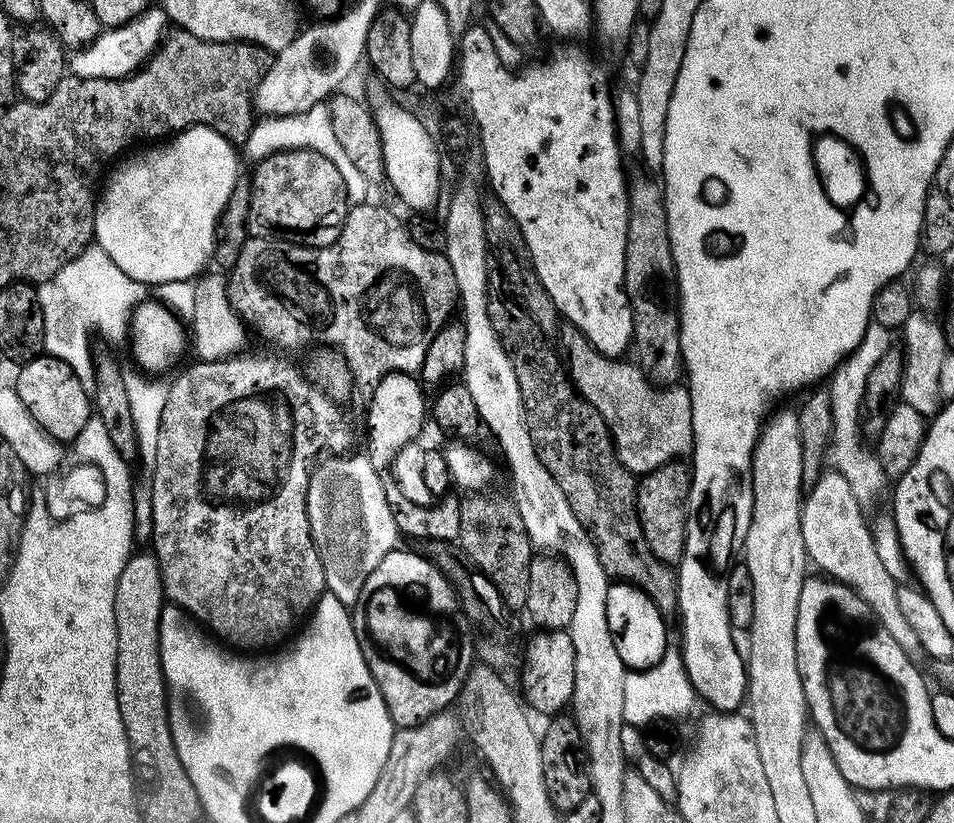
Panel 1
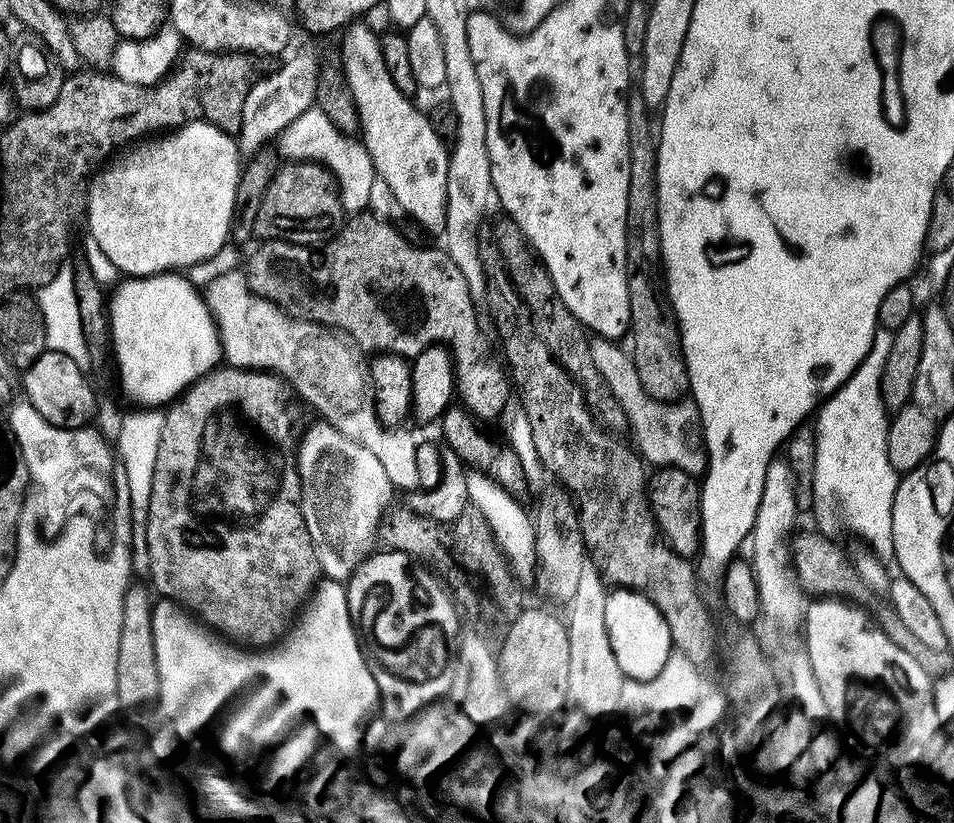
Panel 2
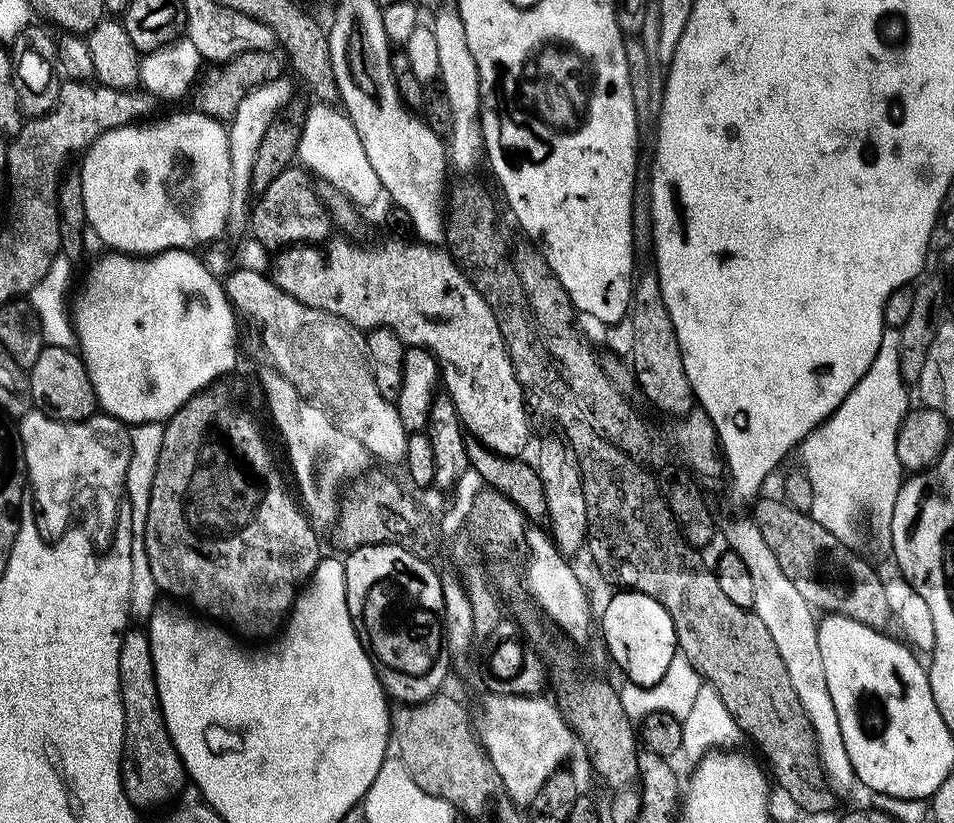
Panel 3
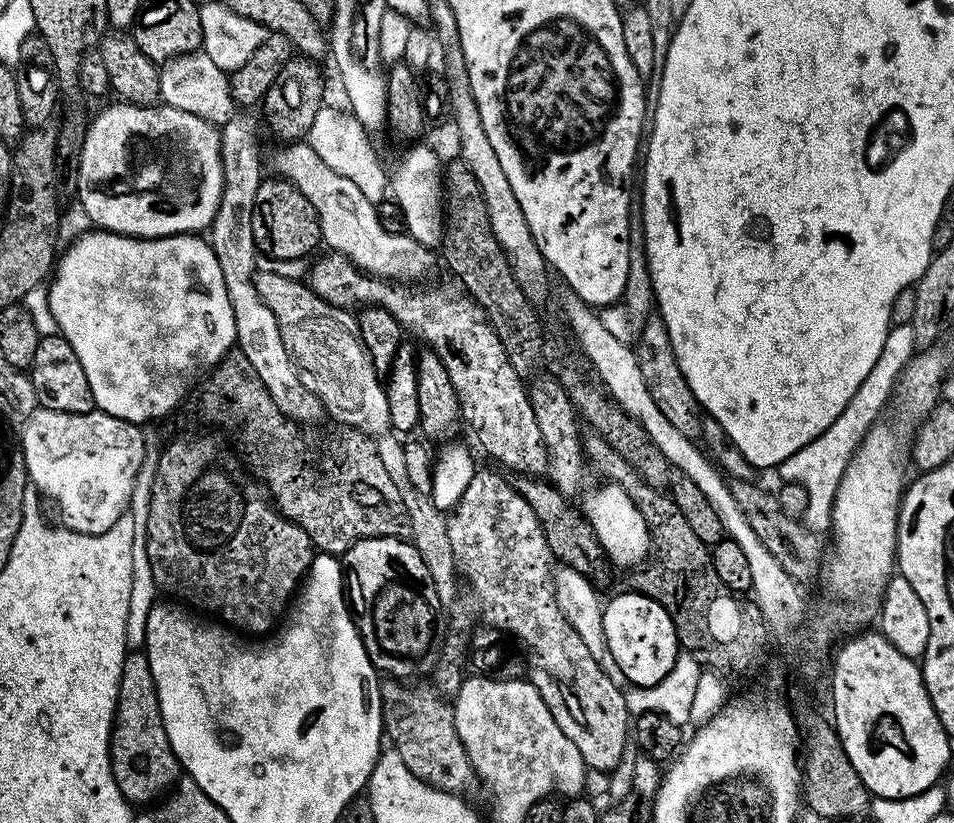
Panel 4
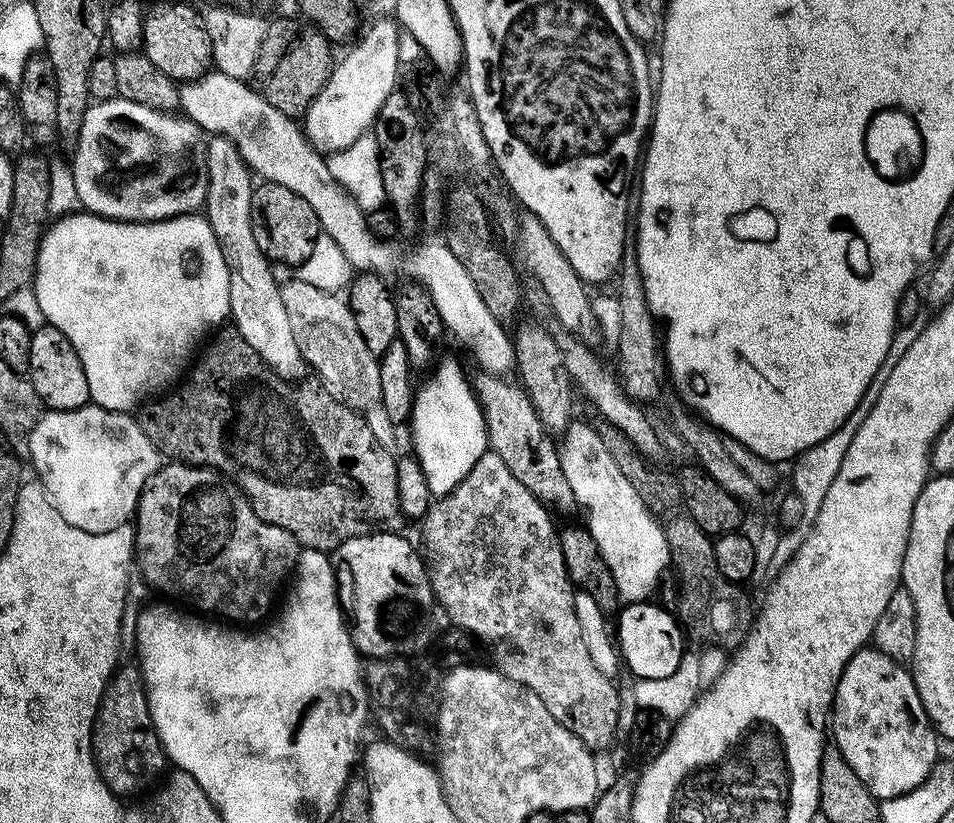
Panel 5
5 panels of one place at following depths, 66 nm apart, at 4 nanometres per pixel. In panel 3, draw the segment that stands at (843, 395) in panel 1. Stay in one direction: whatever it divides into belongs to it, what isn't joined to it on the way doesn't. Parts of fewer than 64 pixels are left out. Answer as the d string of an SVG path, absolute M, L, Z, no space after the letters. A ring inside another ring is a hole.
M885 327L882 334L882 342L879 343L878 354L870 369L859 380L858 385L850 390L850 394L842 400L841 406L834 414L830 415L814 431L810 433L798 446L798 453L802 464L801 469L810 480L813 487L813 501L809 515L834 534L846 547L861 549L863 538L858 535L858 516L866 508L874 520L874 552L884 558L892 556L892 516L894 502L900 493L900 487L904 481L904 469L898 462L897 438L901 423L910 411L908 404L907 385L901 378L900 372L900 329Z

